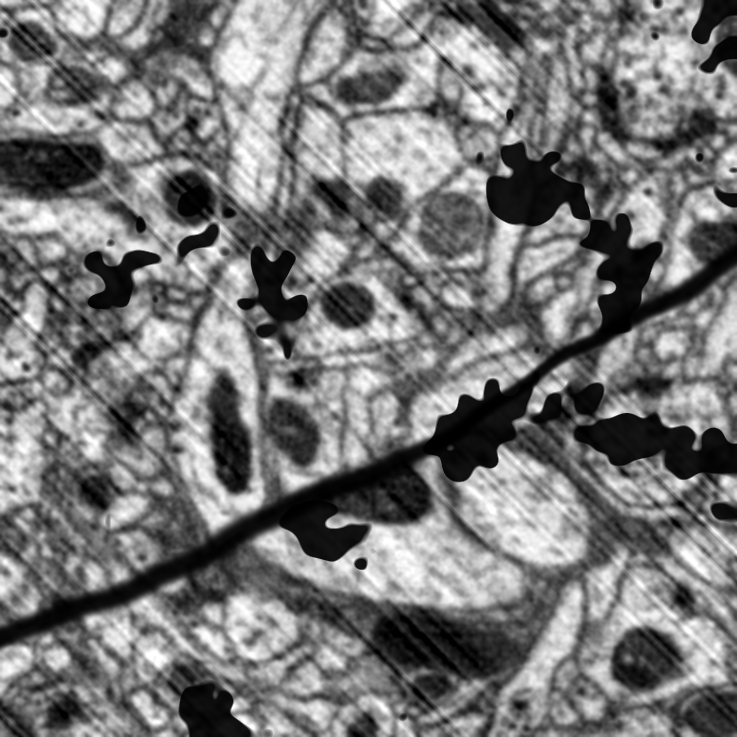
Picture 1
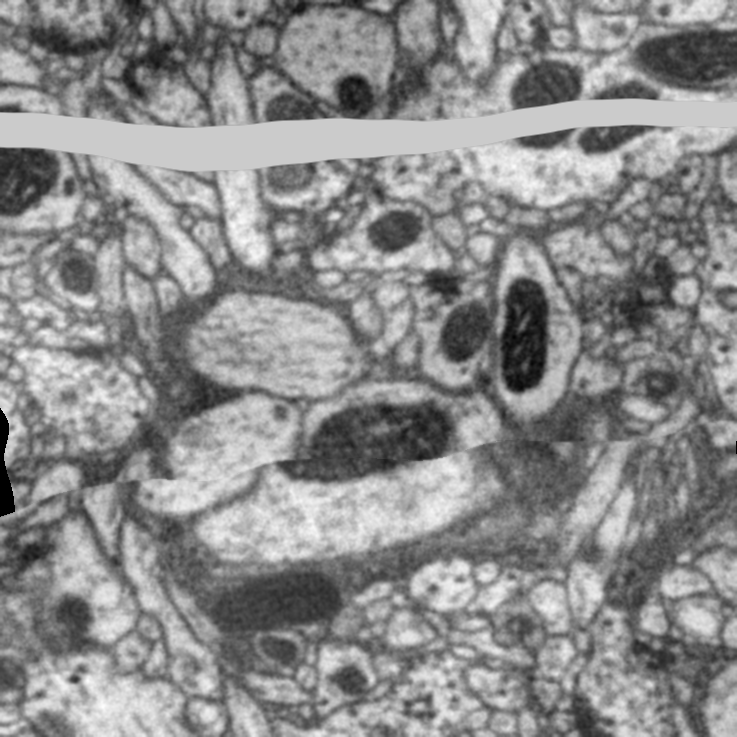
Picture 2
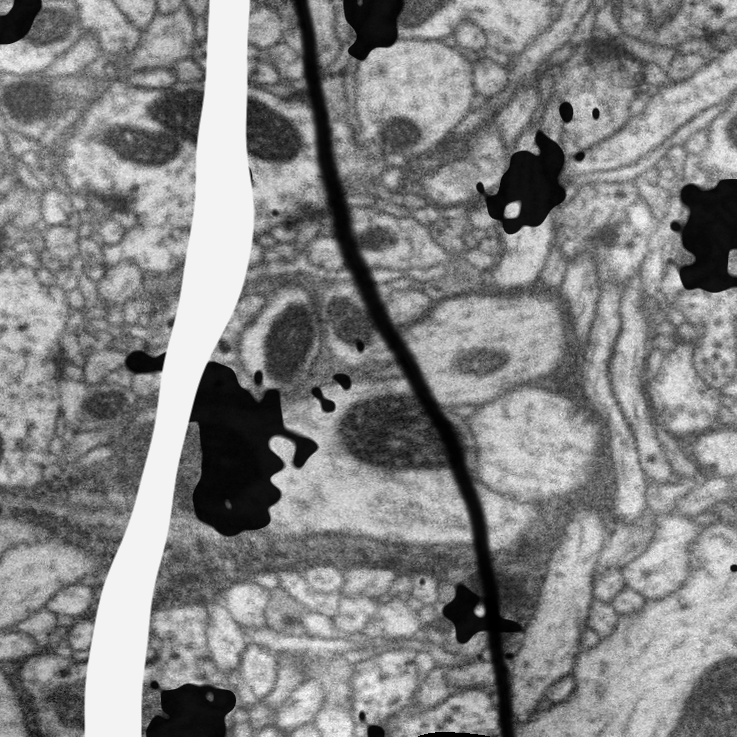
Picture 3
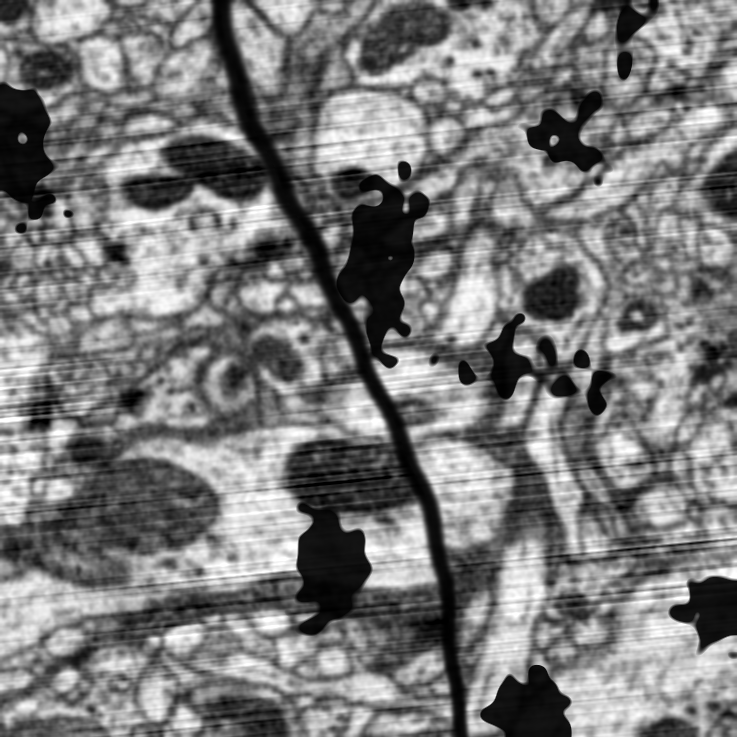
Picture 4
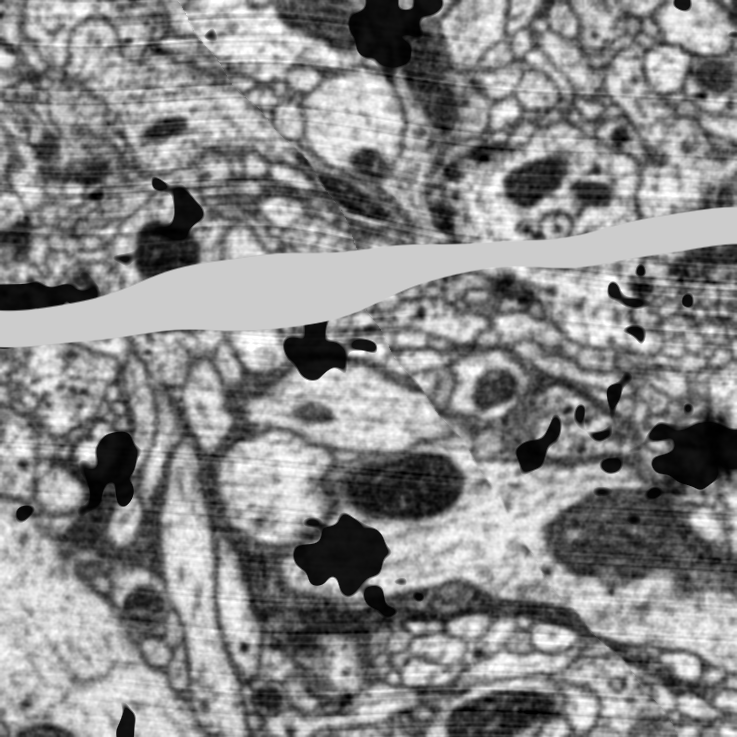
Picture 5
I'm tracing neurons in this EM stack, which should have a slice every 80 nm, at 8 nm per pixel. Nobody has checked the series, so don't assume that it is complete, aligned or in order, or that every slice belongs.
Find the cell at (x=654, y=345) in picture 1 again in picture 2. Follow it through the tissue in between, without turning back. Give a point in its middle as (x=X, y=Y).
(x=39, y=307)

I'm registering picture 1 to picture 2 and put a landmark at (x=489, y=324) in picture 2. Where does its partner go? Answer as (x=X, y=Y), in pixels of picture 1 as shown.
(x=262, y=419)

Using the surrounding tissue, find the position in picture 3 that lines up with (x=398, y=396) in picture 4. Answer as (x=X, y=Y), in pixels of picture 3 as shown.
(x=460, y=347)

